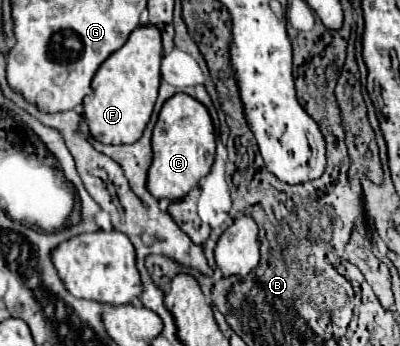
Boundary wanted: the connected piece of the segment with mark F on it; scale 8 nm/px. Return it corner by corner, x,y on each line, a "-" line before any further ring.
138,27
126,45
112,53
96,71
92,91
84,97
84,119
90,135
100,143
122,145
140,139
158,97
162,39
156,27

